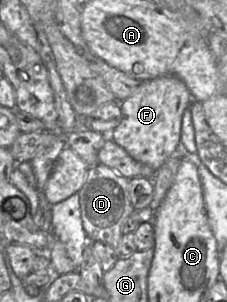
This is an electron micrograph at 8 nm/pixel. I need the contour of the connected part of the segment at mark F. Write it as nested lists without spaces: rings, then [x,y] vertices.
[[[163,75],[143,81],[137,90],[120,102],[121,120],[118,126],[106,135],[135,160],[157,171],[170,157],[180,151],[181,125],[185,110],[197,101],[191,96],[186,84],[176,76]]]

